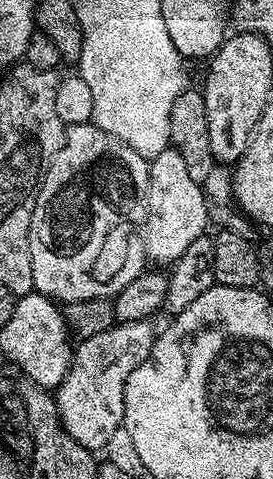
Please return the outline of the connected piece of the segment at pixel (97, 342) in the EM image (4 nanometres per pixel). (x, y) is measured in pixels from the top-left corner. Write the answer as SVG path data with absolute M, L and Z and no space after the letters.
M166 314L140 318L136 322L119 321L113 326L79 341L73 349L69 372L56 390L60 422L80 446L99 450L114 435L119 435L124 418L124 390L128 375L150 357L152 346L168 330L171 317Z

